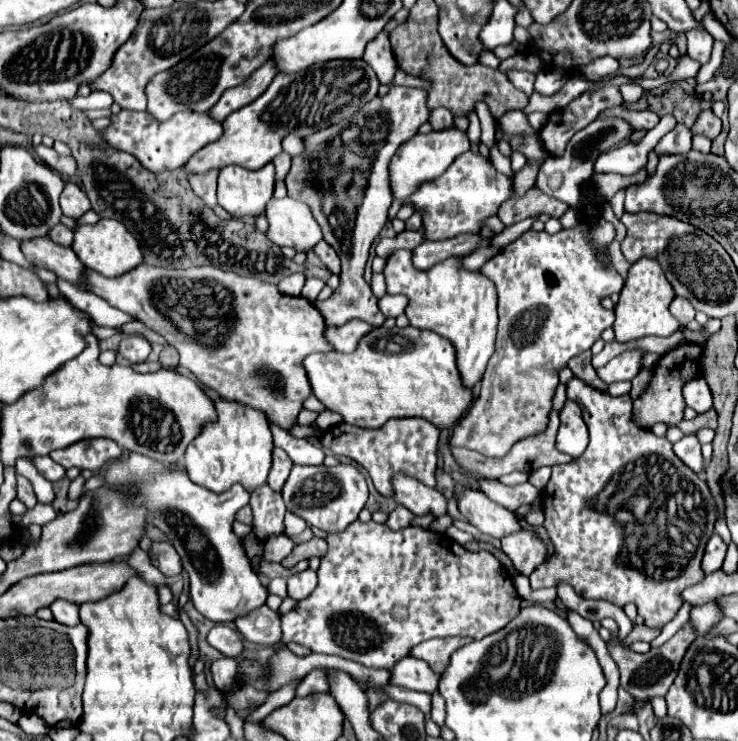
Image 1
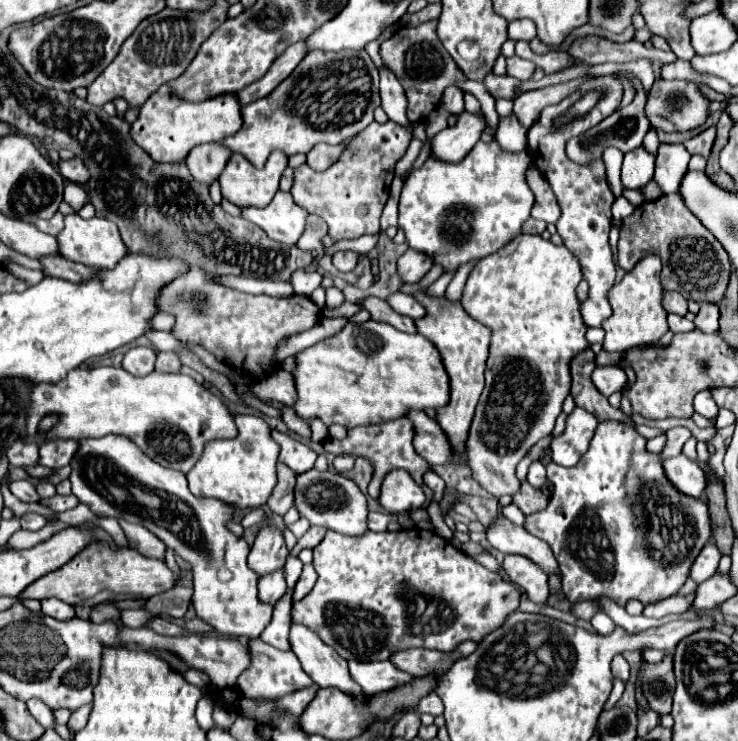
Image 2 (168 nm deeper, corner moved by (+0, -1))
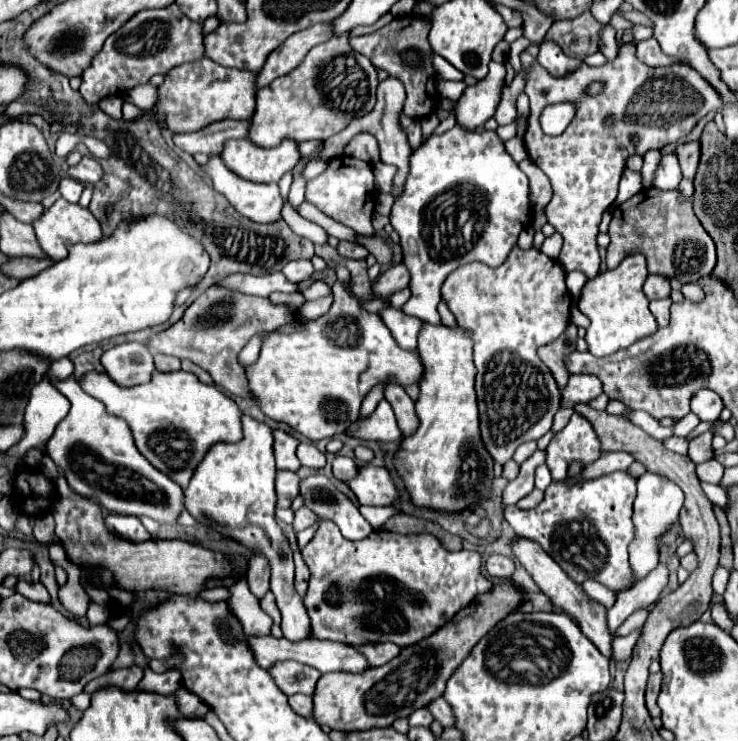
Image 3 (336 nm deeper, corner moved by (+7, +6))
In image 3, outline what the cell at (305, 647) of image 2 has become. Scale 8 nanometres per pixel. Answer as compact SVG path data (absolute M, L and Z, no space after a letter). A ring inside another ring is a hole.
M243 415L241 423L243 423L243 439L241 441L215 443L213 447L209 447L209 451L205 453L203 461L193 471L193 477L185 489L185 507L197 519L199 519L199 511L205 513L205 517L209 517L213 523L217 523L217 529L221 535L227 535L227 537L247 545L251 551L263 553L269 559L271 591L275 593L277 607L279 607L281 617L283 617L281 619L283 637L289 641L303 641L303 639L313 637L313 633L309 627L309 615L303 609L303 599L293 587L293 549L289 547L289 541L285 539L283 531L279 529L279 525L275 521L275 471L277 469L275 469L275 459L273 459L273 435L265 423L261 423L249 415Z

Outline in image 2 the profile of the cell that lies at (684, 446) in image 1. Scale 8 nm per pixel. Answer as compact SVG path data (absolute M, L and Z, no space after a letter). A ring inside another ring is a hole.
M684 454L666 460L664 472L666 472L668 480L672 480L672 484L676 484L676 488L680 488L680 492L684 492L684 496L692 496L692 498L702 496L702 492L706 488L704 472L696 462L688 460Z

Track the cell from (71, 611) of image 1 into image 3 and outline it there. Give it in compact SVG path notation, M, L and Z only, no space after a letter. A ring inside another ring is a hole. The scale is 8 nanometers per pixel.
M19 581L17 585L17 591L23 593L27 599L33 599L37 603L51 603L51 595L47 591L47 587L43 583L29 583L29 581Z

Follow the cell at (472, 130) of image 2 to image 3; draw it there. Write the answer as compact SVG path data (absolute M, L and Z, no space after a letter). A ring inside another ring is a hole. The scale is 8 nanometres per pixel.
M491 61L487 77L481 79L477 85L465 89L465 93L455 105L457 123L465 131L475 131L487 119L493 117L501 97L503 79L505 79L505 65Z

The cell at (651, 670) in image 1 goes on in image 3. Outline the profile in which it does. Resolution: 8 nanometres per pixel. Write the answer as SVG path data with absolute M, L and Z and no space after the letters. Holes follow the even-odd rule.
M661 671L659 673L651 673L649 675L649 683L647 683L647 709L649 709L653 719L661 717L661 711L657 707L657 695L661 691L661 677L663 677Z

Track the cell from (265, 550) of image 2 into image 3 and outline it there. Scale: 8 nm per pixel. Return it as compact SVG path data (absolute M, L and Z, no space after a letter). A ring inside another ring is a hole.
M253 553L247 565L247 583L255 597L263 597L269 591L269 575L269 559L265 559L261 553Z

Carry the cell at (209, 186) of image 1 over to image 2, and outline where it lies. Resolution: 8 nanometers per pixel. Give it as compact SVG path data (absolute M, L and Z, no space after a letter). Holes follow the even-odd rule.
M208 142L192 148L184 162L198 182L212 184L212 180L216 180L224 170L230 156L228 148L220 148L220 142Z

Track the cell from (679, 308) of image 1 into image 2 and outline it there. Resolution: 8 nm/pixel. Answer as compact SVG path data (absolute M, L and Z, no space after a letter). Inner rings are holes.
M664 292L662 306L666 312L678 314L678 316L684 316L688 312L688 302L684 300L684 296L680 296L680 292Z

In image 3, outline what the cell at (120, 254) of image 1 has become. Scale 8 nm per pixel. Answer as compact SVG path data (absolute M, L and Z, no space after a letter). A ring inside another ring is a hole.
M57 199L33 227L37 241L53 261L67 257L69 243L95 243L103 237L93 213L65 199Z

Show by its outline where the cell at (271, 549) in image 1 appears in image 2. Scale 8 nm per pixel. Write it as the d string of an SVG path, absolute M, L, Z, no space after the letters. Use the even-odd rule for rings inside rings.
M282 570L258 580L258 592L260 592L260 600L268 602L272 606L276 606L276 602L284 596L286 592L286 582L284 582L284 574Z

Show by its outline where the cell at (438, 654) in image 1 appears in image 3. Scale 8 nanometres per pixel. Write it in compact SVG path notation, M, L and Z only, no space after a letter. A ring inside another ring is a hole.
M381 643L381 645L363 645L357 647L361 649L361 653L365 653L367 661L371 667L379 667L385 665L387 661L391 661L393 657L397 657L401 653L401 647L395 643Z

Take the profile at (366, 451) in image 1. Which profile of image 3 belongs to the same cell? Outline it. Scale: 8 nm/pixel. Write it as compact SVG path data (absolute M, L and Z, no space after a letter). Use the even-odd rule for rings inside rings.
M336 454L332 463L332 471L338 480L351 481L358 474L358 466L353 458Z

